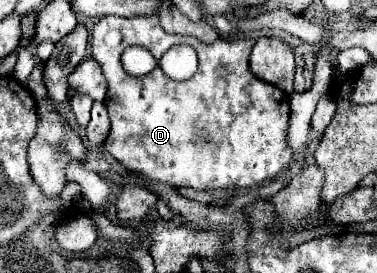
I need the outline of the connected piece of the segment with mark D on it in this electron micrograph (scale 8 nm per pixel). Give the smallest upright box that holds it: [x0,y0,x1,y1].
[92,16,292,190]

